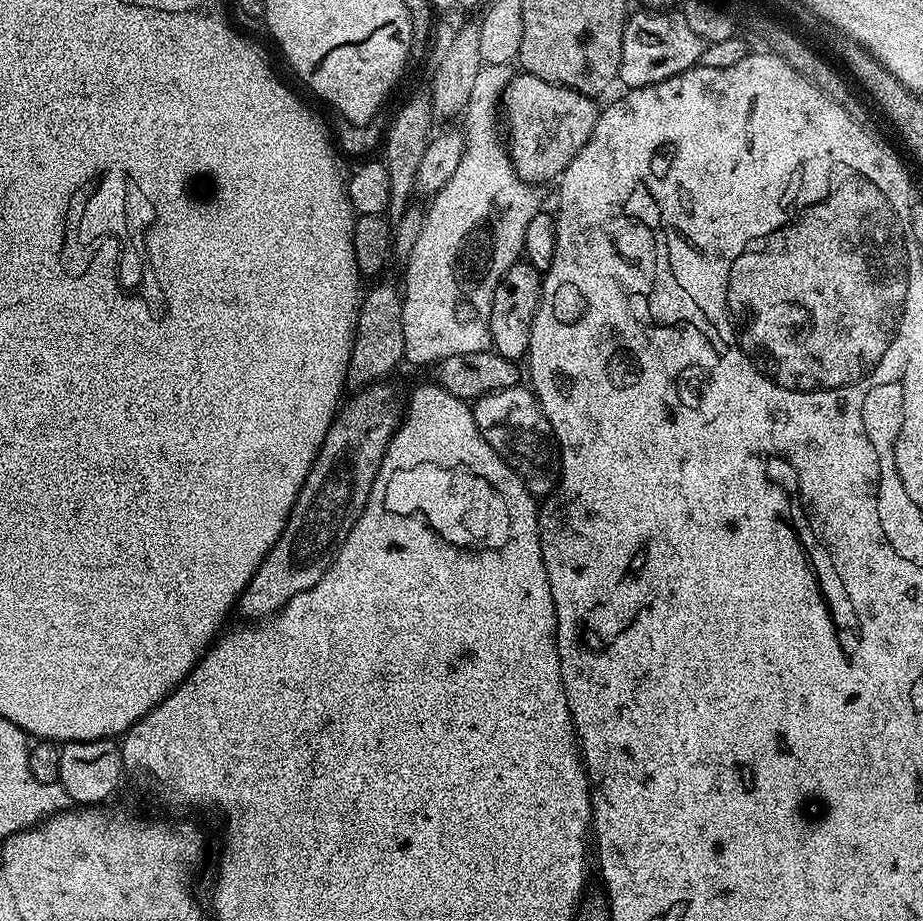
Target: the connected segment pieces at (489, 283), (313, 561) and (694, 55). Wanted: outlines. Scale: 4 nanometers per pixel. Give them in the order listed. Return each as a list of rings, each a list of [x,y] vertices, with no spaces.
[[[484,64],[481,67],[478,78],[474,78],[474,90],[470,90],[470,98],[468,99],[468,105],[466,107],[466,117],[468,116],[468,128],[466,127],[466,135],[464,138],[464,153],[462,154],[462,162],[458,162],[458,170],[454,170],[453,176],[450,178],[450,182],[446,182],[446,186],[442,186],[442,190],[438,190],[436,195],[431,197],[430,203],[432,205],[427,205],[426,211],[424,213],[424,225],[422,226],[422,234],[418,234],[418,242],[414,242],[414,250],[410,255],[406,257],[406,264],[408,264],[408,269],[404,272],[404,284],[402,283],[402,296],[404,305],[402,306],[402,334],[404,335],[404,360],[407,363],[412,364],[428,364],[428,366],[435,365],[437,360],[445,360],[451,356],[457,356],[458,354],[474,354],[475,352],[487,352],[492,348],[492,335],[490,334],[490,306],[494,302],[494,294],[496,293],[497,286],[500,285],[500,280],[506,274],[506,270],[510,270],[510,266],[517,263],[521,259],[522,253],[524,251],[524,239],[526,238],[526,226],[530,226],[530,218],[534,218],[534,214],[538,214],[542,210],[542,204],[540,204],[540,196],[535,187],[530,184],[525,184],[523,180],[520,179],[520,175],[514,170],[512,165],[512,157],[508,154],[508,149],[502,143],[502,136],[496,133],[496,108],[498,112],[498,105],[502,100],[502,93],[504,88],[512,81],[514,72],[509,65],[506,64]]]
[[[377,382],[369,384],[367,388],[357,391],[352,401],[345,403],[337,411],[330,430],[320,447],[320,453],[312,463],[310,474],[298,494],[298,498],[292,507],[292,513],[288,516],[286,526],[278,538],[278,542],[266,554],[262,566],[254,574],[254,578],[246,586],[238,601],[238,612],[245,616],[245,621],[259,622],[274,615],[294,594],[302,594],[302,590],[310,590],[326,574],[332,560],[344,544],[344,537],[354,526],[356,519],[362,514],[362,510],[368,501],[370,490],[376,481],[376,475],[380,469],[380,463],[388,449],[388,443],[392,441],[392,435],[402,423],[402,404],[392,397],[392,392],[387,388],[387,383]]]
[[[672,10],[633,11],[624,24],[622,34],[622,62],[619,83],[625,89],[641,88],[662,82],[671,76],[682,74],[688,68],[697,67],[706,47],[703,40],[686,26],[683,15]]]

